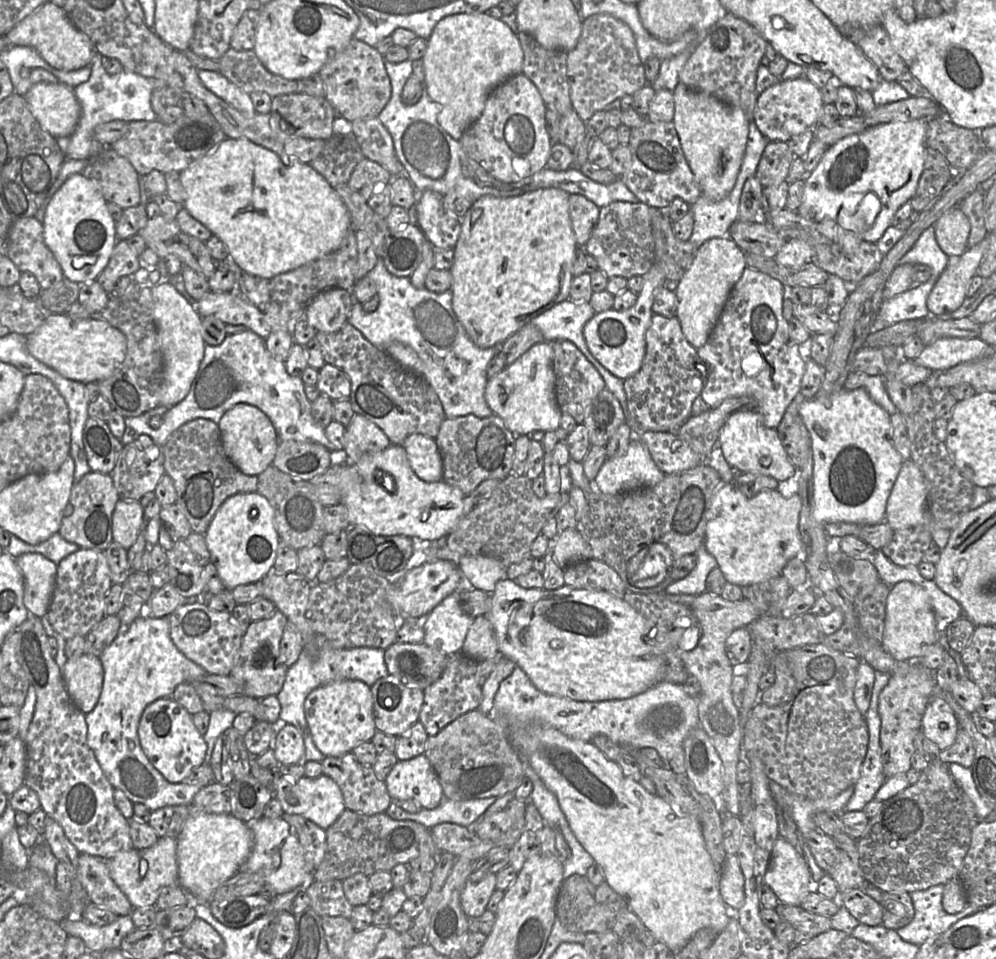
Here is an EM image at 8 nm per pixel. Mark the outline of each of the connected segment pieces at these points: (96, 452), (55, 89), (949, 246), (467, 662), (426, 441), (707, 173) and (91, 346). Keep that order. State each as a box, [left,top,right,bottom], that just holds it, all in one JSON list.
[[82,417,123,474],[24,82,81,138],[933,205,971,260],[419,652,482,736],[401,433,442,481],[673,82,750,198],[26,313,127,384]]

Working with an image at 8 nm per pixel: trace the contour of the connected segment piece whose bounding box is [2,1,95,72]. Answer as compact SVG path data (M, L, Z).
M50 1L38 7L2 36L8 41L8 48L33 47L50 66L64 72L88 66L95 53L90 39L74 26L61 7Z

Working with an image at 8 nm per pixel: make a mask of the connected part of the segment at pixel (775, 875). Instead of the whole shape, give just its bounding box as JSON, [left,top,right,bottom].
[765,837,814,906]

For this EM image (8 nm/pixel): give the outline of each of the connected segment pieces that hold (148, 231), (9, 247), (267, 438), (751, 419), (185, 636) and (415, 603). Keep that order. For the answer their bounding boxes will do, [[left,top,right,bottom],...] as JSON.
[[137,215,217,279],[4,217,64,290],[218,403,279,476],[718,409,798,482],[167,603,243,675],[387,560,475,620]]

